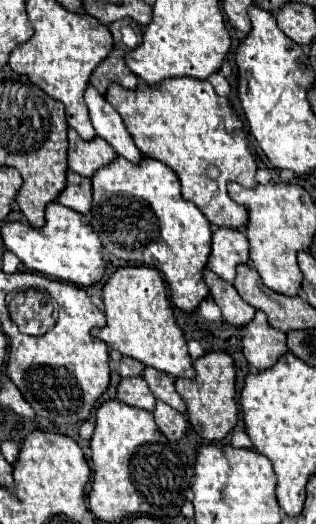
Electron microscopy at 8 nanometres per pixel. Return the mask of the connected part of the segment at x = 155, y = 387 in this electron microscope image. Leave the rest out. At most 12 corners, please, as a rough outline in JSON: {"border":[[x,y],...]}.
{"border":[[145,368],[155,398],[177,412],[185,412],[183,398],[175,392],[175,380],[155,368]]}

